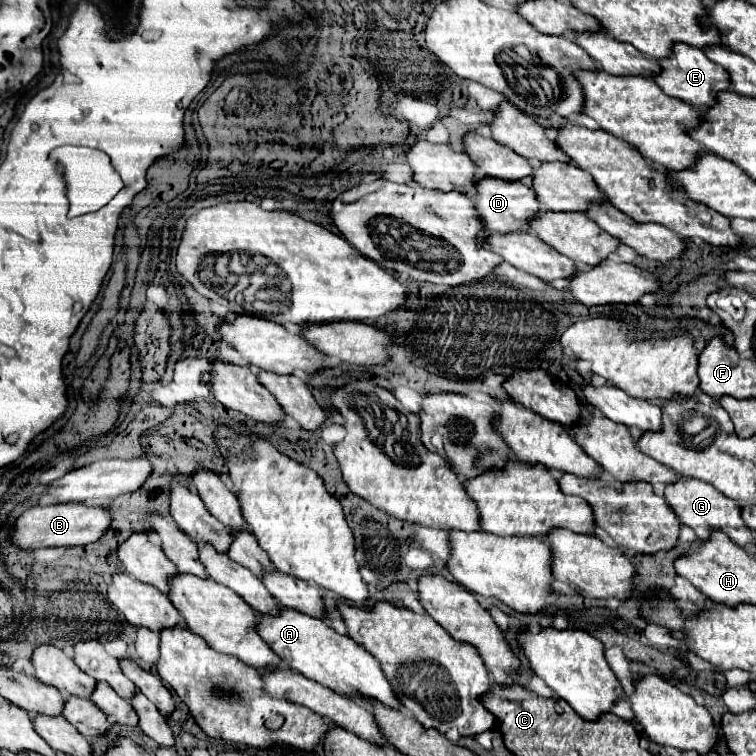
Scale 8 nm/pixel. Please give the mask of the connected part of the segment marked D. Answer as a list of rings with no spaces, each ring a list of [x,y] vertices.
[[[478,179],[476,181],[476,211],[482,219],[482,225],[494,233],[510,231],[528,231],[526,219],[540,211],[532,187],[522,181],[504,181],[504,179]]]

